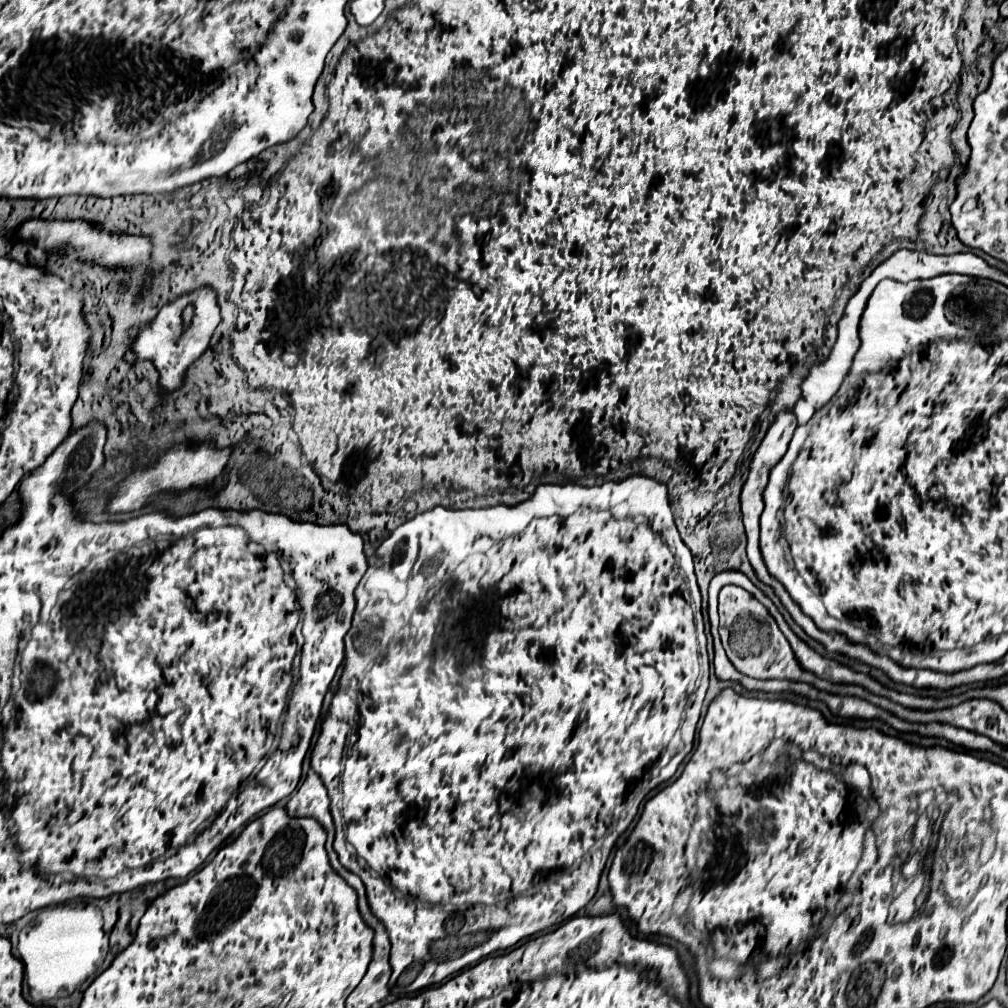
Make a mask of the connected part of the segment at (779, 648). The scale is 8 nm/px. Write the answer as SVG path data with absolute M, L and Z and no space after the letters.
M729 584L719 592L719 634L721 634L721 642L723 642L723 648L727 652L727 658L745 676L751 676L757 680L771 680L771 678L799 680L799 682L811 684L813 688L819 688L825 692L857 696L872 704L873 698L877 696L855 684L833 684L831 682L827 684L825 680L819 680L811 672L801 670L795 656L793 656L793 650L791 650L787 638L781 634L775 620L751 594L747 594L739 586Z

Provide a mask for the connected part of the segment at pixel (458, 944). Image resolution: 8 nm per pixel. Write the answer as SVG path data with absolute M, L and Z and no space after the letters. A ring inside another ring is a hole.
M633 474L631 480L625 478L623 484L605 482L601 486L593 486L593 488L585 488L585 486L577 486L577 484L563 484L563 486L541 484L529 500L525 500L517 506L491 506L491 508L481 508L481 510L451 510L451 508L435 506L433 510L427 510L427 512L407 520L405 524L397 526L391 532L391 536L387 540L383 540L379 544L379 548L367 558L367 572L365 572L363 580L359 582L359 588L355 590L355 602L357 602L355 616L353 616L353 622L351 622L351 628L349 628L347 640L345 640L345 660L343 660L345 668L343 668L343 674L339 678L339 688L337 688L337 692L331 700L331 706L323 718L317 744L311 752L311 768L325 780L325 786L327 786L327 792L331 798L331 814L333 814L333 822L335 822L335 830L337 830L335 852L337 852L341 864L363 880L363 884L367 888L369 906L371 906L373 914L385 924L385 928L389 932L389 938L391 938L389 962L391 962L391 970L393 970L391 980L389 980L389 988L393 994L403 996L403 994L411 994L411 992L423 990L427 986L439 984L447 976L451 976L451 974L455 974L467 966L473 966L475 962L483 960L491 952L507 950L527 936L533 936L545 928L551 928L555 924L565 922L567 918L571 918L573 914L577 914L581 908L587 906L587 902L597 892L597 884L599 884L601 872L607 864L609 852L615 846L615 838L619 838L619 834L623 834L625 828L631 824L631 820L637 814L639 802L657 784L667 782L667 778L677 772L683 758L693 749L693 736L695 736L697 720L701 714L701 704L705 700L707 680L709 680L709 660L707 660L707 650L705 650L707 640L705 640L705 632L703 632L705 624L703 624L703 616L701 616L699 586L697 586L695 572L693 572L693 556L683 546L683 542L681 542L681 538L673 526L673 512L671 512L669 498L667 498L667 486L659 480L643 476L643 474ZM527 526L529 526L529 536L523 536L523 530ZM511 534L513 534L513 540L505 540ZM347 846L353 846L355 852L347 854Z

